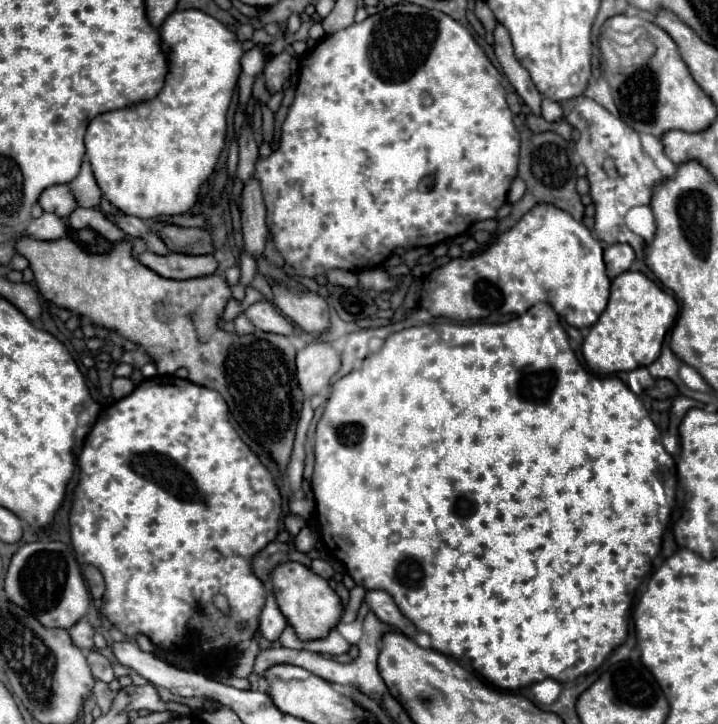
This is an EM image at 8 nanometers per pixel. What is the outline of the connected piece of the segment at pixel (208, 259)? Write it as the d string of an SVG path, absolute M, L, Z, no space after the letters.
M145 251L139 255L139 261L167 279L195 279L217 273L217 259L213 255L205 255L203 259L203 255L183 255L183 253L157 255Z

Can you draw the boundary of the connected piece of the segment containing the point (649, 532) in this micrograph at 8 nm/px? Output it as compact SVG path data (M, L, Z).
M537 303L533 305L525 315L511 319L507 323L491 325L491 323L435 323L435 325L419 325L419 327L409 327L403 331L397 331L385 339L385 345L379 353L371 355L365 359L361 369L351 371L349 375L341 377L339 381L333 383L333 391L329 395L327 407L323 411L321 421L317 423L317 443L315 443L315 473L313 473L313 493L315 493L315 503L317 503L317 517L319 517L319 529L321 529L321 541L325 543L325 549L331 557L341 561L349 575L355 579L357 585L363 589L381 589L387 591L401 613L409 617L415 627L431 637L431 647L443 655L449 655L457 659L465 669L473 669L475 673L483 675L489 683L493 683L499 689L519 689L519 687L529 687L537 681L543 679L555 679L559 683L573 681L579 675L595 671L605 657L619 647L625 637L627 637L627 617L629 609L635 597L637 587L641 585L645 573L651 569L653 557L661 549L661 537L663 531L669 523L671 509L675 505L675 489L677 489L677 467L675 461L665 447L661 445L661 433L651 421L650 412L645 409L643 401L616 376L610 375L600 377L590 373L575 373L579 369L579 361L575 353L569 347L569 337L559 321L559 315L553 311L549 303Z

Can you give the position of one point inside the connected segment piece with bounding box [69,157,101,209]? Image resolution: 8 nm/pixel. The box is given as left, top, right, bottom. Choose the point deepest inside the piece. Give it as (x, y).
(88, 194)

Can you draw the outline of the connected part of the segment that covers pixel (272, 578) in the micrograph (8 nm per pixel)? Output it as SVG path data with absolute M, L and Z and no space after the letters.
M295 561L279 563L269 575L269 583L271 583L273 595L277 599L281 613L287 617L289 625L293 625L293 629L297 631L297 635L301 639L325 637L337 625L337 621L343 613L341 599L329 587L329 583L323 577L315 575L309 567L295 563Z

